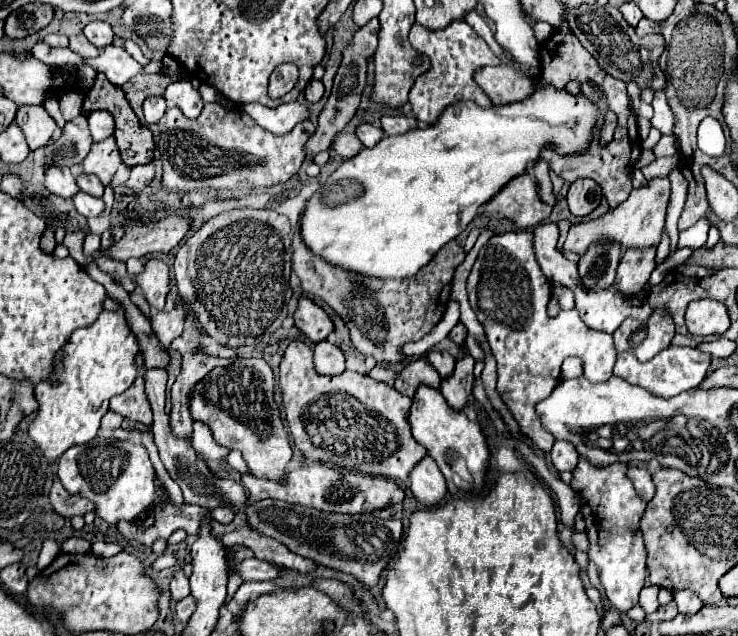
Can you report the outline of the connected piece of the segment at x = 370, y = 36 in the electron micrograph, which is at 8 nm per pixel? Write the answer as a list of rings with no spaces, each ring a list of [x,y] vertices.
[[[371,19],[365,27],[361,27],[351,43],[343,49],[343,59],[341,59],[341,65],[339,65],[339,71],[335,75],[335,81],[333,81],[333,91],[319,115],[319,125],[317,125],[317,131],[315,135],[307,141],[307,153],[315,155],[323,149],[329,149],[333,137],[351,121],[351,117],[355,115],[357,107],[359,107],[359,99],[361,99],[361,93],[365,89],[365,81],[367,81],[367,59],[371,59],[375,55],[375,49],[377,49],[377,33],[379,33],[379,21],[377,19]]]

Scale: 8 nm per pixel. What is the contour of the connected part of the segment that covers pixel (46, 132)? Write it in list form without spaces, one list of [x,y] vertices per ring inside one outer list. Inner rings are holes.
[[[21,107],[17,111],[15,121],[21,127],[21,131],[25,133],[25,139],[31,151],[45,147],[57,129],[55,121],[43,107]]]

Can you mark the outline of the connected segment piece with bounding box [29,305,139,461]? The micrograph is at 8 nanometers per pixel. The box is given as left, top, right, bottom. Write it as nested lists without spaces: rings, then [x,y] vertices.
[[[119,305],[117,311],[101,311],[93,325],[73,331],[71,341],[61,353],[55,363],[59,385],[37,385],[35,397],[41,407],[29,425],[29,437],[41,447],[49,461],[55,461],[73,445],[91,441],[99,431],[101,417],[109,411],[111,397],[123,393],[138,376],[135,357],[139,355],[139,341],[127,325],[123,305]]]

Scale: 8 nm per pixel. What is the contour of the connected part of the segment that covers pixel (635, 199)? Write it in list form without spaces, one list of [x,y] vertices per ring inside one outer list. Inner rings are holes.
[[[655,177],[647,185],[633,189],[629,199],[623,201],[619,207],[615,207],[611,213],[593,221],[581,221],[581,223],[571,225],[565,245],[563,245],[565,251],[583,253],[595,241],[619,241],[623,249],[625,247],[657,247],[661,241],[663,227],[665,227],[669,193],[671,193],[669,177]]]

